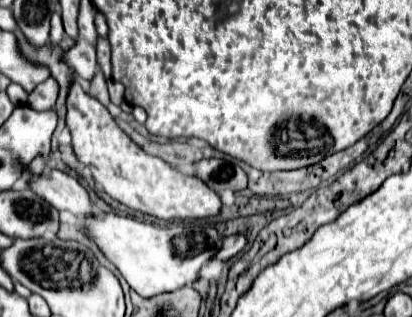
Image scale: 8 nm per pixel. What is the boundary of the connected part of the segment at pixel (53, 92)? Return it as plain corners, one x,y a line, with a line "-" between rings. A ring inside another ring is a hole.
49,77
41,85
37,85
33,89
33,93
29,93
27,105
33,107
33,109
37,109
37,111
53,109
55,107
55,101
57,101
57,95
59,95
59,83
53,77

